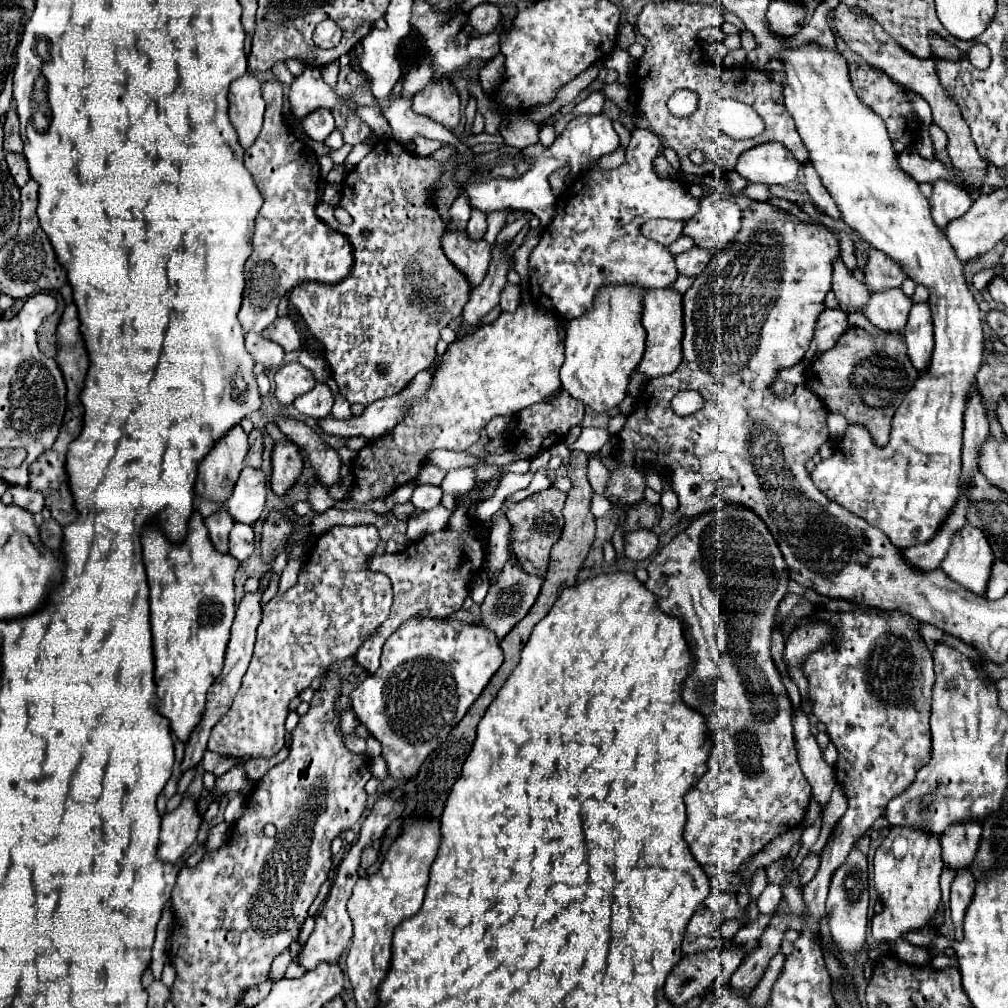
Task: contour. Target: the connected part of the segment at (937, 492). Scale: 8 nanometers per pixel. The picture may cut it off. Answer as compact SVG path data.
M819 45L801 49L787 49L783 53L787 67L787 81L783 83L785 105L795 119L801 141L809 151L811 165L815 167L821 183L837 203L843 221L851 225L867 243L901 263L905 273L931 289L931 309L935 325L935 349L929 367L919 373L915 385L899 405L891 423L891 441L885 447L875 447L867 429L851 425L843 441L835 447L833 455L821 461L811 479L819 491L847 511L865 519L869 525L881 529L895 547L907 549L933 539L943 519L953 509L961 491L961 447L963 447L963 409L967 409L967 395L975 389L975 373L983 363L983 329L981 311L963 277L963 263L955 257L945 233L935 225L929 213L929 201L919 191L919 183L905 173L897 163L897 153L889 139L883 119L859 101L851 79L847 61Z

